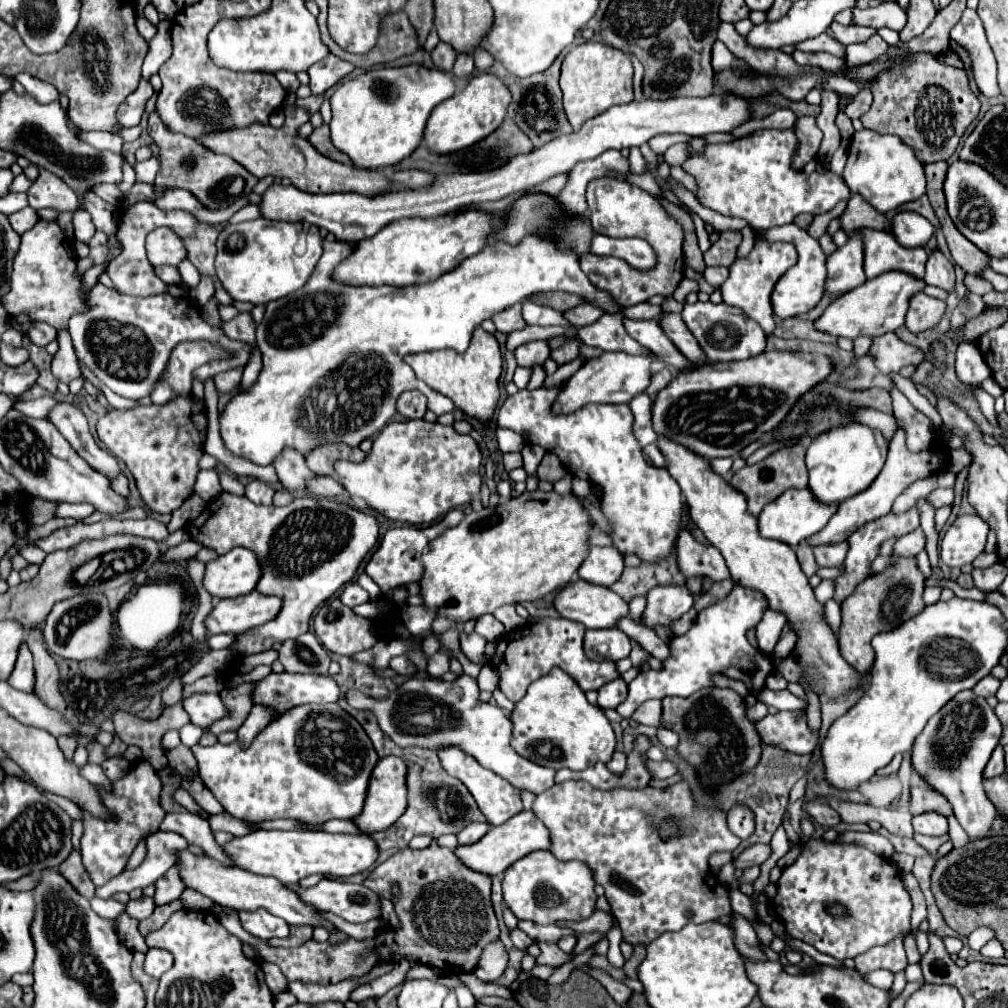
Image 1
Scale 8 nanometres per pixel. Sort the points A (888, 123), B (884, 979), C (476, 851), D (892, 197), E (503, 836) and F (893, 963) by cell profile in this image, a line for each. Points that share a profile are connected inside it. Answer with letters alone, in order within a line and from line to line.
A
B
C E
D
F

